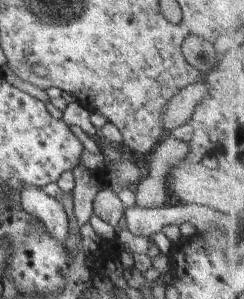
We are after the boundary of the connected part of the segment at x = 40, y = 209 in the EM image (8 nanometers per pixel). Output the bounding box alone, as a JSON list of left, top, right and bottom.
[20,186,68,246]

